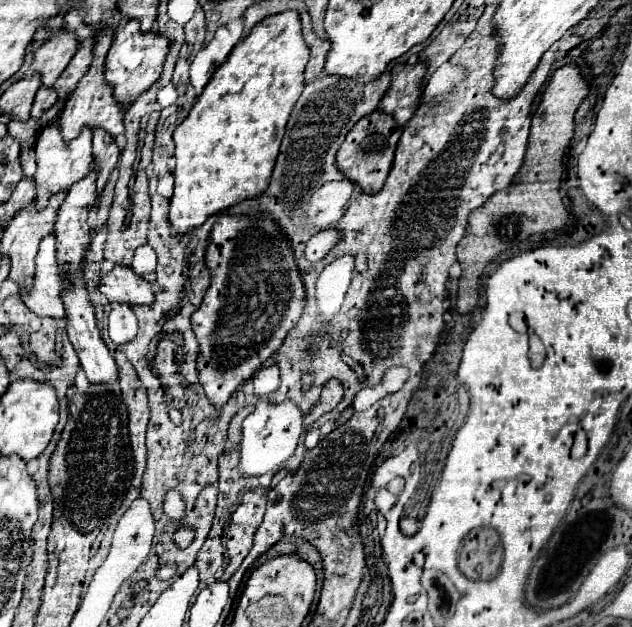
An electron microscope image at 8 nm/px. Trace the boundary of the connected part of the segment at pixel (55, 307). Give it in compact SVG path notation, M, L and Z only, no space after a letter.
M48 235L40 243L36 255L36 273L34 285L30 291L20 287L20 297L24 305L38 317L64 317L62 307L62 277L56 265L56 239Z

